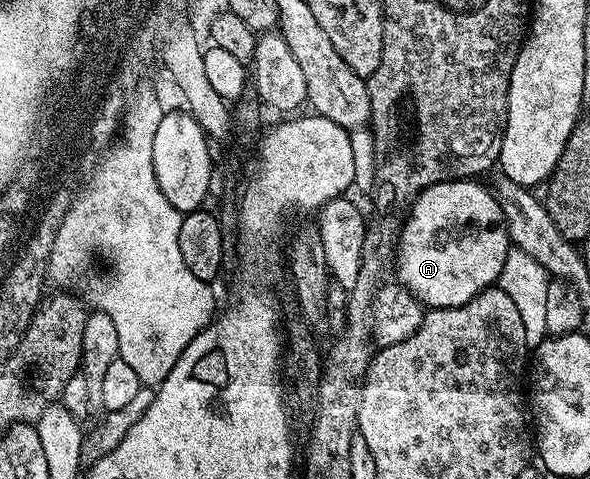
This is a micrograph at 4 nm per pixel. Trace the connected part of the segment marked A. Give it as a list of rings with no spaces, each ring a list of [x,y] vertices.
[[[476,178],[449,179],[419,192],[395,239],[395,279],[426,308],[458,307],[498,282],[510,249],[509,230],[496,194]]]

